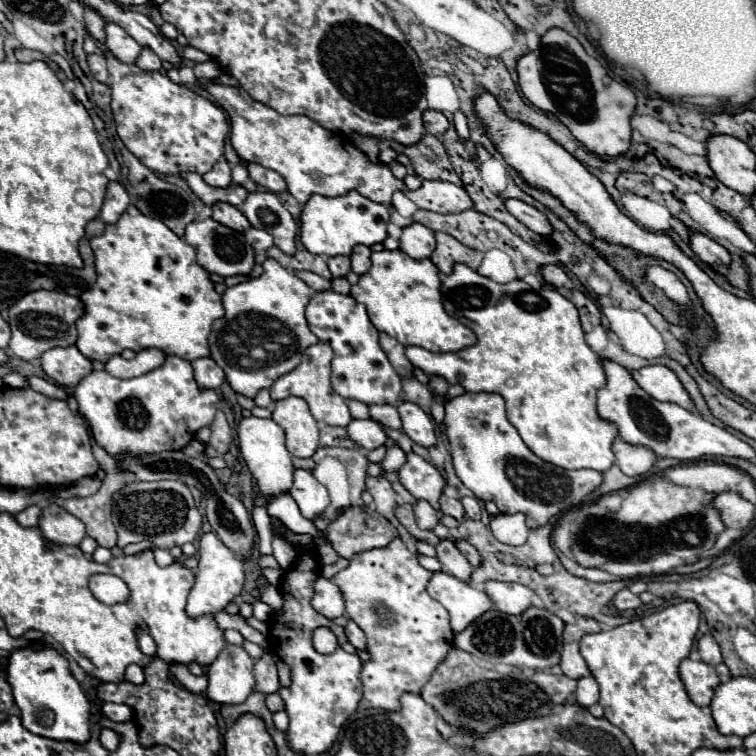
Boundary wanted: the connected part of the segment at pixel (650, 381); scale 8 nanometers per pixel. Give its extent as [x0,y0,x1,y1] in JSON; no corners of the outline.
[632,365,696,411]

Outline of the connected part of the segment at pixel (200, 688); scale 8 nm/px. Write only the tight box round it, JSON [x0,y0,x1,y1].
[170,665,208,693]

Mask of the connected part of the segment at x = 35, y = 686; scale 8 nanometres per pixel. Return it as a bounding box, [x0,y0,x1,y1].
[6,641,90,743]

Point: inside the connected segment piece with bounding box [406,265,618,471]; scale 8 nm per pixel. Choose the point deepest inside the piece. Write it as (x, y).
(530, 349)

